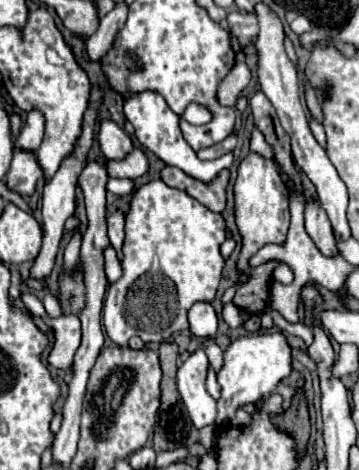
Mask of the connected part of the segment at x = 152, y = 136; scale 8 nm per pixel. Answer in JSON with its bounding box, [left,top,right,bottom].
[124,92,232,184]

